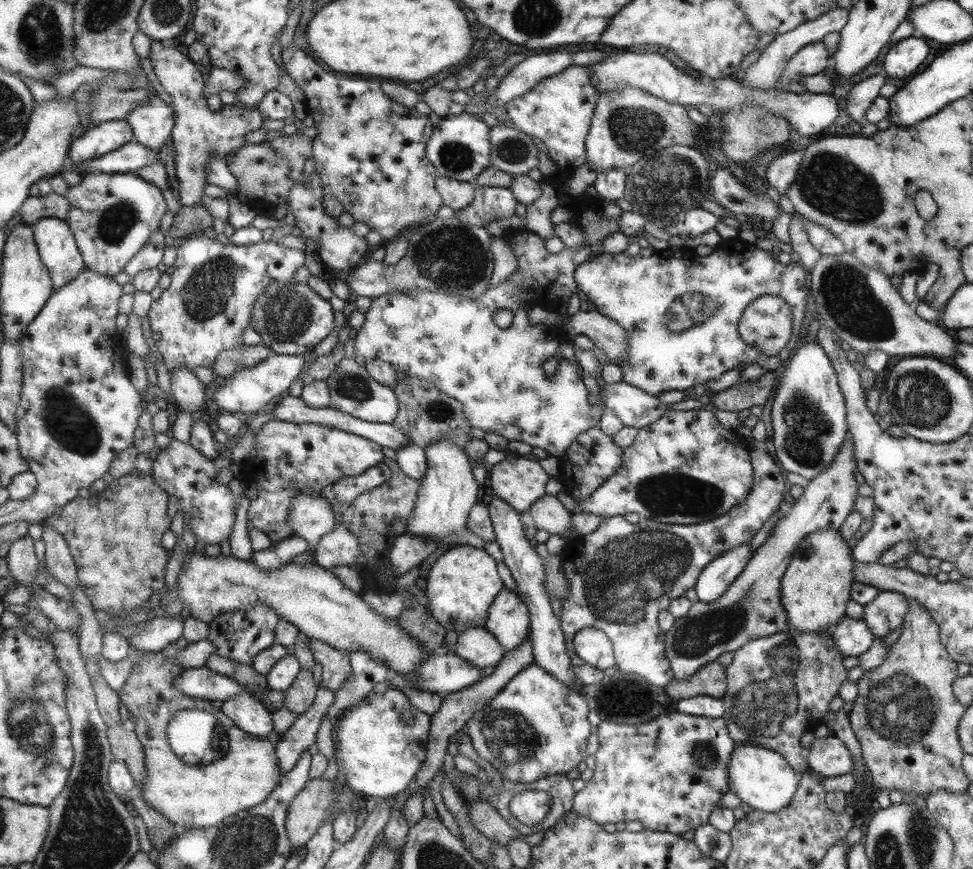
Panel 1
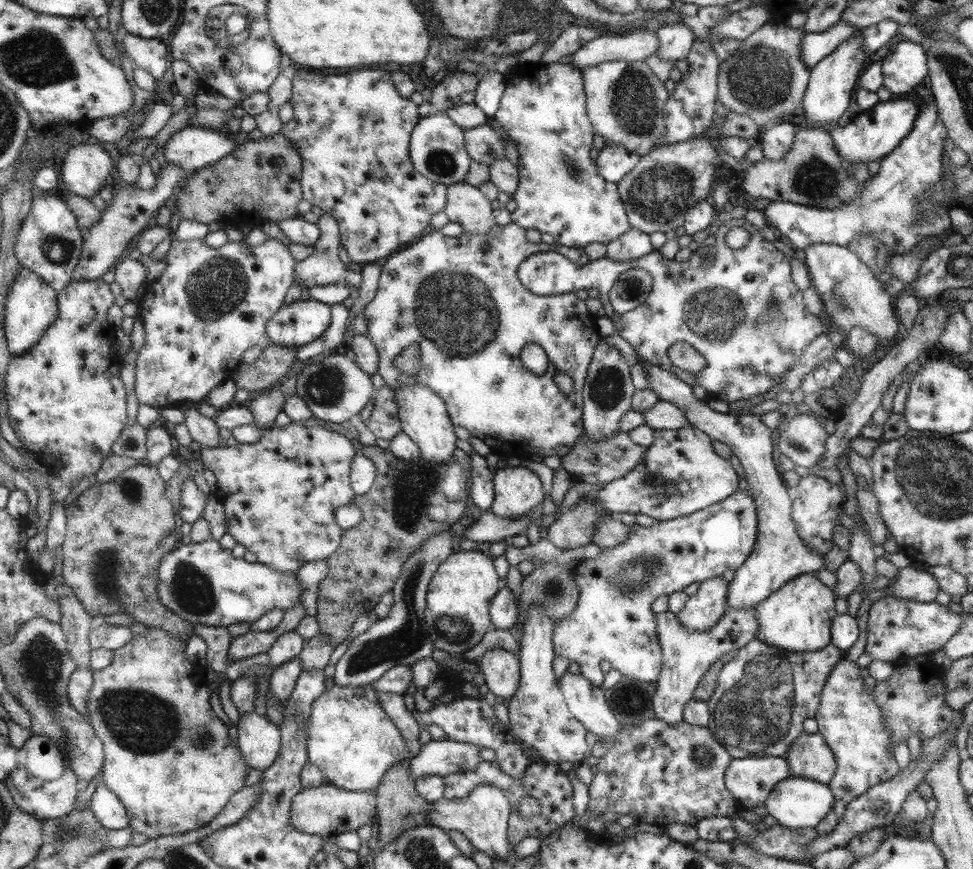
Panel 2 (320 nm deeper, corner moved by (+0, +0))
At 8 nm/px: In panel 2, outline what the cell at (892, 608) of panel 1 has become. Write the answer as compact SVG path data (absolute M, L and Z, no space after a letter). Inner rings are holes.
M910 566L899 568L896 580L886 587L886 596L913 602L934 602L940 590L938 582L927 570L917 571Z

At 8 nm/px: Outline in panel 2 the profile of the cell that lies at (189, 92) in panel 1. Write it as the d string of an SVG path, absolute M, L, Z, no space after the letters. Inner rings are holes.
M128 33L123 38L124 50L135 67L150 73L155 80L163 78L169 68L169 48L161 39L146 39Z

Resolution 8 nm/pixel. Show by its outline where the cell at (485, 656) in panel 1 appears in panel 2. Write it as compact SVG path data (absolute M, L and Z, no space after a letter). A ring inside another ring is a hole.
M493 648L475 664L484 674L483 690L494 694L498 701L509 700L516 693L520 677L516 656L501 648Z

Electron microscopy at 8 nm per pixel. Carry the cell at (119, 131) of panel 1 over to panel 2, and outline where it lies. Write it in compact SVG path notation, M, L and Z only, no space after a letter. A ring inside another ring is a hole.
M99 142L94 143L73 144L67 150L61 172L66 192L91 198L107 188L107 178L116 163Z

